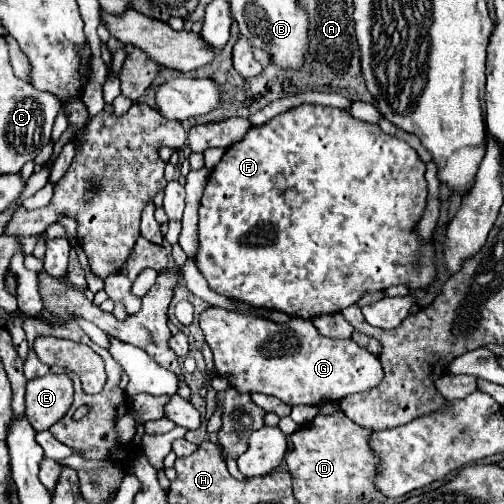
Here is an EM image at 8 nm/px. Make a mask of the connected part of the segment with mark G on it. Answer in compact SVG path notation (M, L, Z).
M210 306L208 310L200 314L200 328L212 350L214 366L218 374L226 378L232 388L236 388L238 392L246 392L246 394L258 392L266 396L276 396L288 406L296 406L296 404L320 406L326 402L338 402L350 394L376 388L384 378L378 356L356 346L354 340L328 340L320 336L310 320L290 318L286 324L276 324L276 322L262 320L256 316L246 316L246 314L226 310L226 308Z

